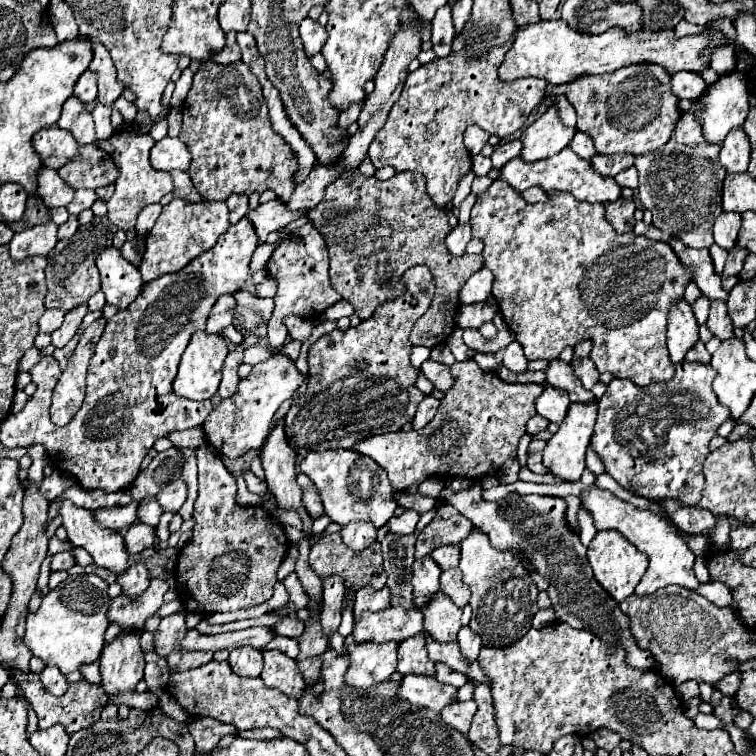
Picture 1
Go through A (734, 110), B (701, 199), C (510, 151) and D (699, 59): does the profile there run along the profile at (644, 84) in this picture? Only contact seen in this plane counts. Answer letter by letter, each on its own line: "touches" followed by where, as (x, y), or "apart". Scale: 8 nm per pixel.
A: touches (677, 106)
B: touches (666, 142)
C: apart
D: touches (623, 67)

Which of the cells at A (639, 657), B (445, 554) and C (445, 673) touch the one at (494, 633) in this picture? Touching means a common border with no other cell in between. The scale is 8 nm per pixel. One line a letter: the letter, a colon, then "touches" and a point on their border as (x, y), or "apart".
A: touches (493, 545)
B: touches (459, 555)
C: apart

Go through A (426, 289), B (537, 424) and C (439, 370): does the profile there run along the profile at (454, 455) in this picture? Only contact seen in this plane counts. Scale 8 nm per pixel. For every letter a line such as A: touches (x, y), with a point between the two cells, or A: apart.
A: touches (375, 435)
B: touches (528, 421)
C: touches (453, 380)

